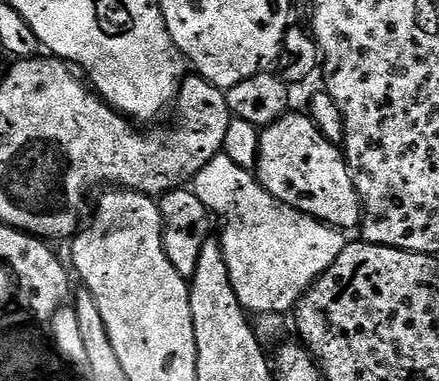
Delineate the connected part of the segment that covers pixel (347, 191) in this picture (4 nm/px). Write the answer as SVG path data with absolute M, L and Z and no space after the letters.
M288 111L260 132L259 181L269 195L305 215L334 225L336 229L358 230L361 225L361 206L342 148L327 139L309 116L295 112Z

